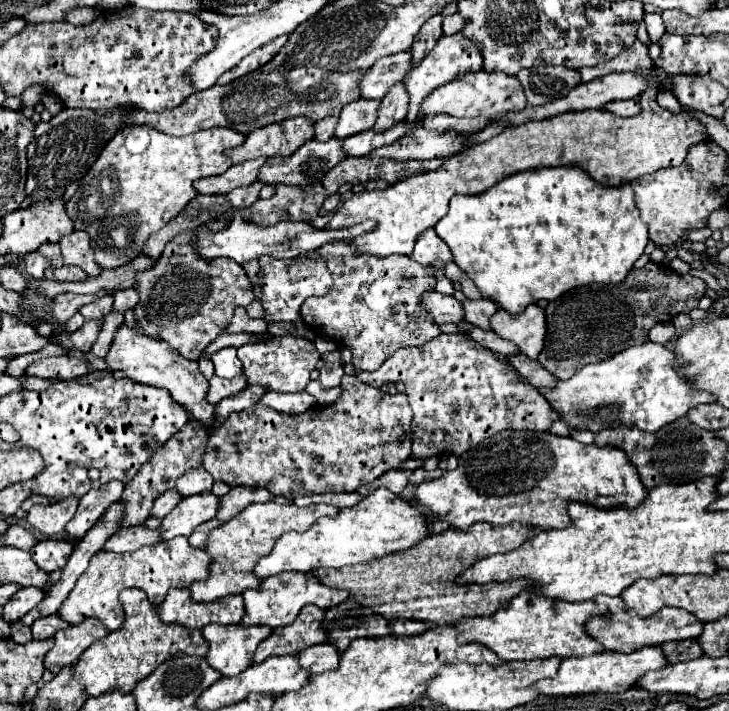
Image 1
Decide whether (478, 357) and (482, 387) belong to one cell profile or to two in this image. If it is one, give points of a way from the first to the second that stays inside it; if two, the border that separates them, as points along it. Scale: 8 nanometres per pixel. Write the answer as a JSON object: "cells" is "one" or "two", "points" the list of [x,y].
{"cells":"one","points":[[483,381]]}

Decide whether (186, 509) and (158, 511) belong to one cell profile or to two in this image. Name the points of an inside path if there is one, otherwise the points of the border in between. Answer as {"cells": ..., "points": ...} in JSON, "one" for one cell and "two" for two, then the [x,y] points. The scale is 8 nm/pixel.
{"cells":"two","points":[[162,519],[170,511],[173,511],[183,498]]}

